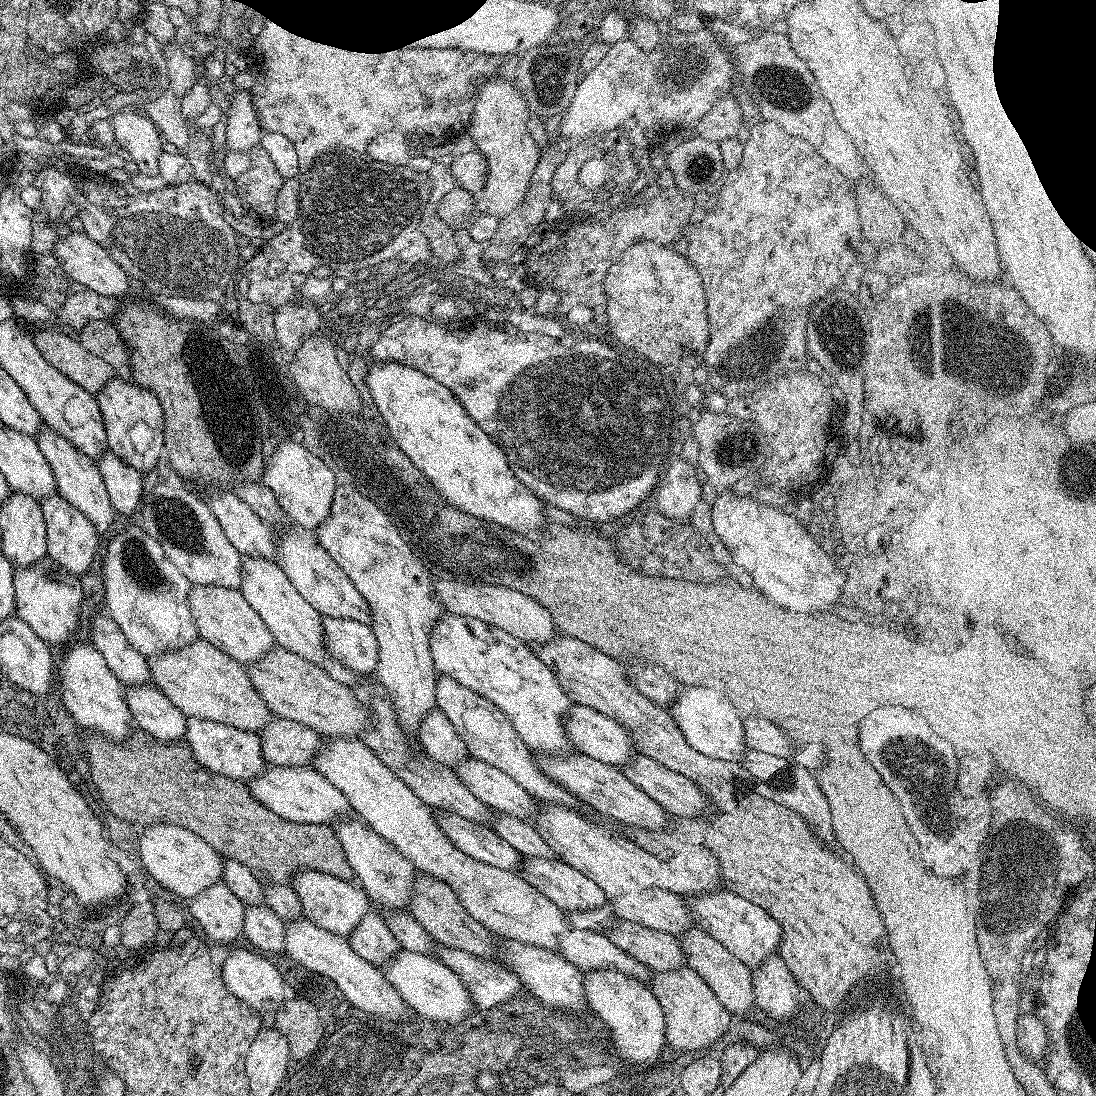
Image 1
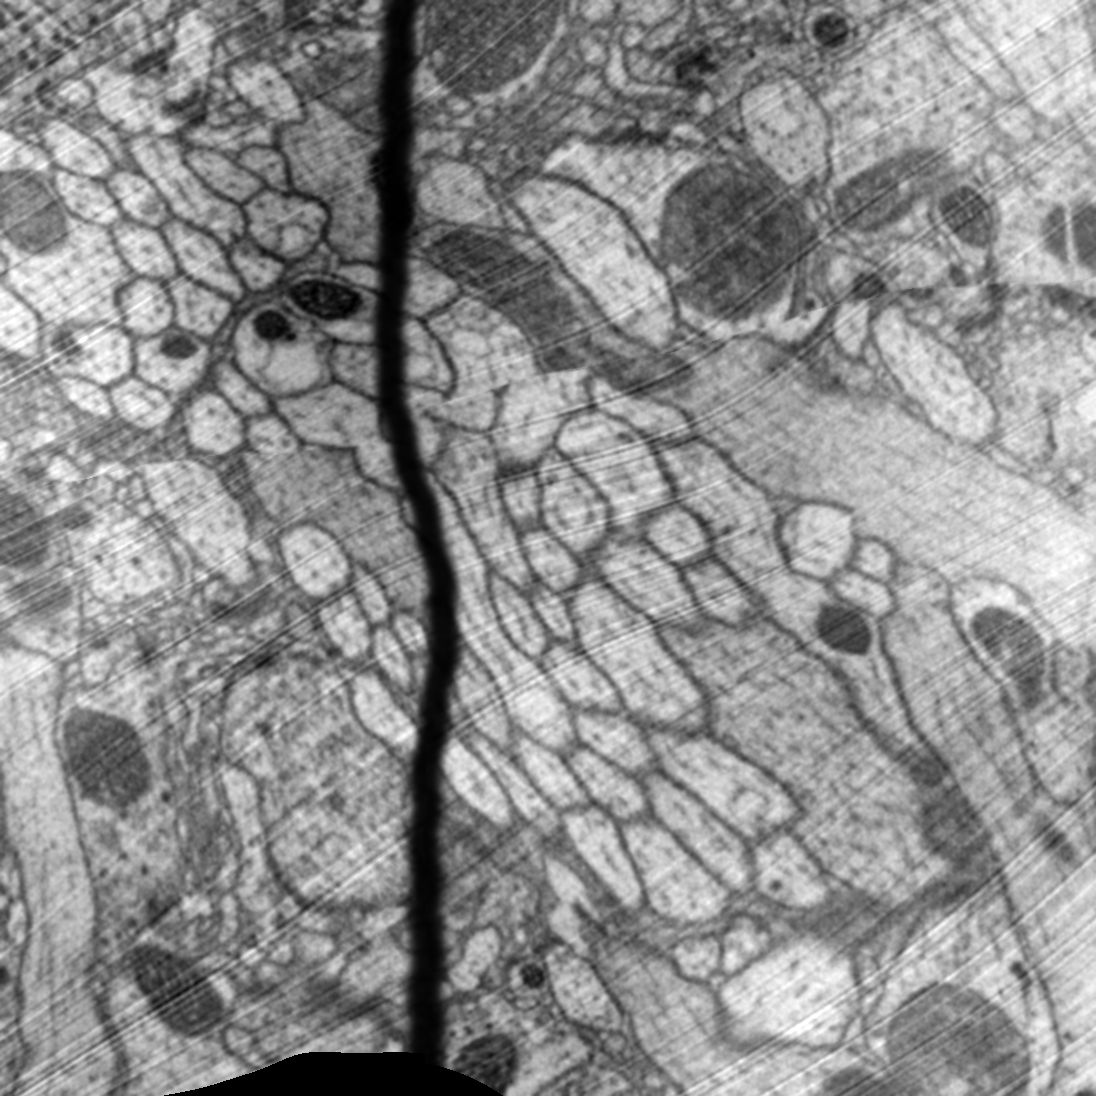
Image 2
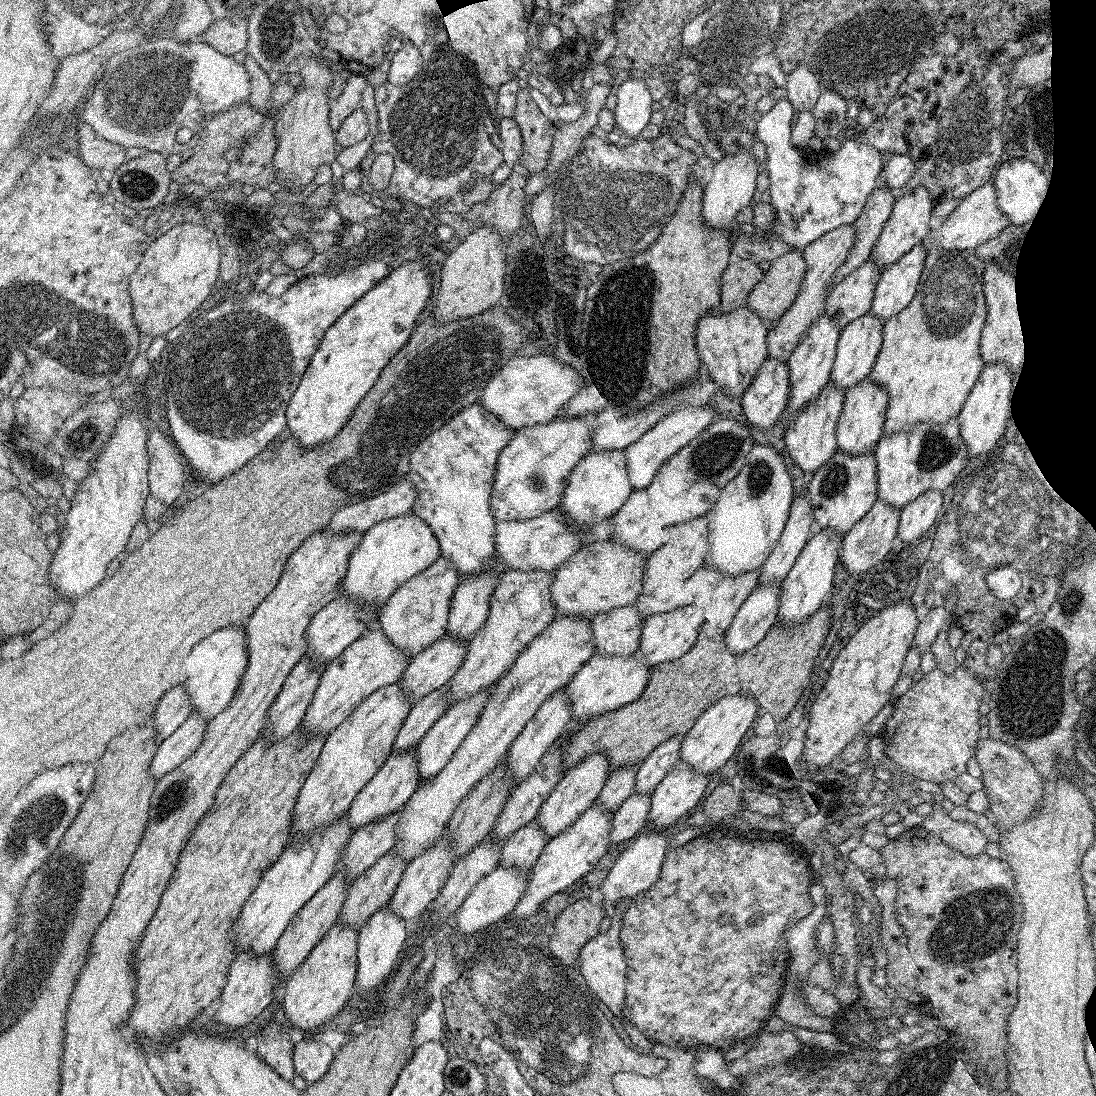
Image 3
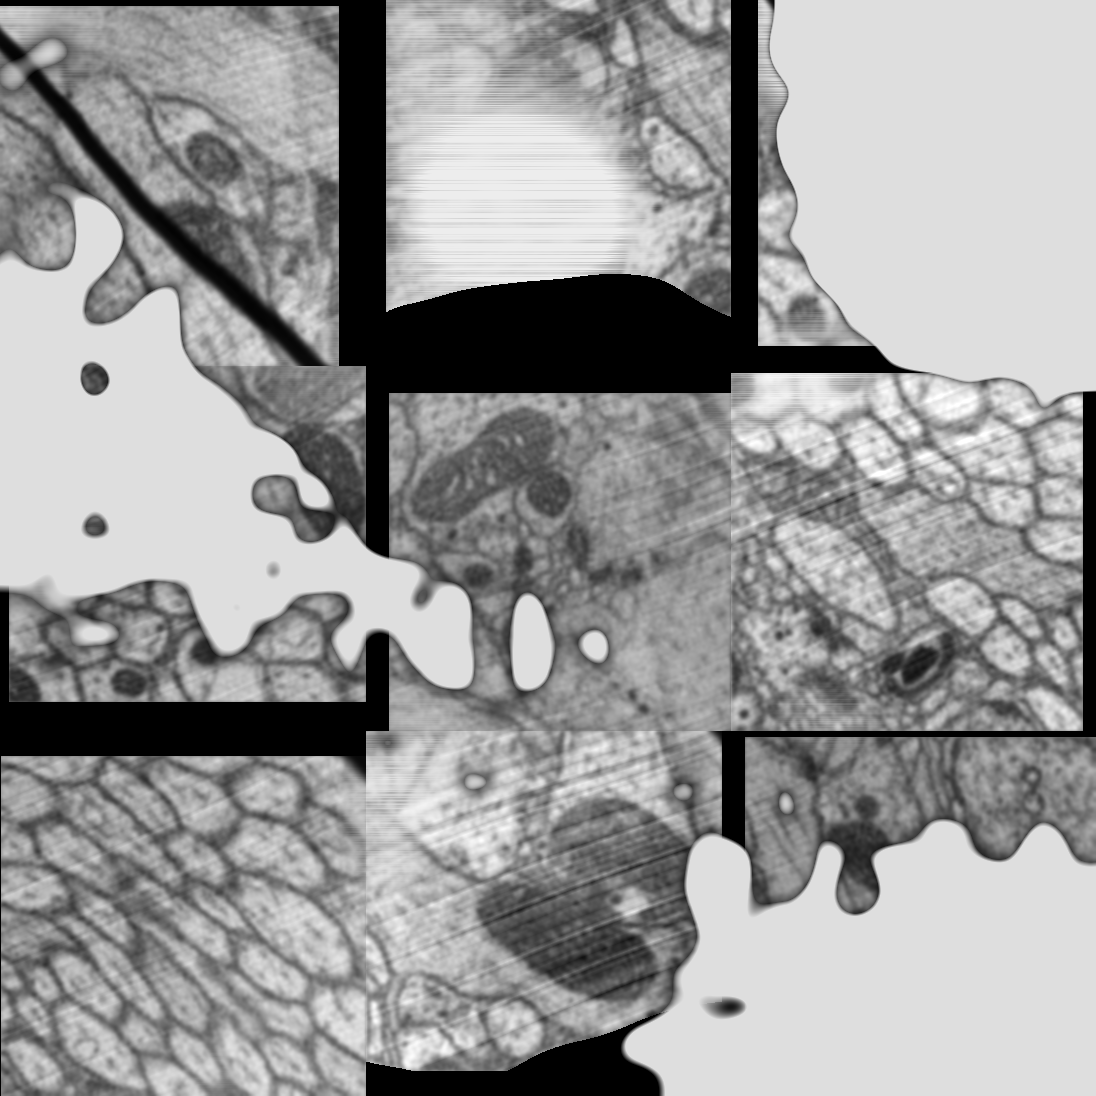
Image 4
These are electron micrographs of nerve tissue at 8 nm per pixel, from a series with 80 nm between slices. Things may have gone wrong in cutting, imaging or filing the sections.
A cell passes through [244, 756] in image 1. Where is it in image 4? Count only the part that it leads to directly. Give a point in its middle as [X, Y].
[1011, 506]

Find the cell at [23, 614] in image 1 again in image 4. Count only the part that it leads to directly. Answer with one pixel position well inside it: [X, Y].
[117, 690]

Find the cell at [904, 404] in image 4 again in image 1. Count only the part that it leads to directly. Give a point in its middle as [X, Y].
[131, 669]

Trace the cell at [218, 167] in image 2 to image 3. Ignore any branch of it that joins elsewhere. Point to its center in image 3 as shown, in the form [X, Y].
[776, 290]

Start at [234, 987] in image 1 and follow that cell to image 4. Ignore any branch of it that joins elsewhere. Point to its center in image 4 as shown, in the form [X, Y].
[1063, 723]

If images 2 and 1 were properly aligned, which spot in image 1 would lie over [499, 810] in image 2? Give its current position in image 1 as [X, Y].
[439, 992]

